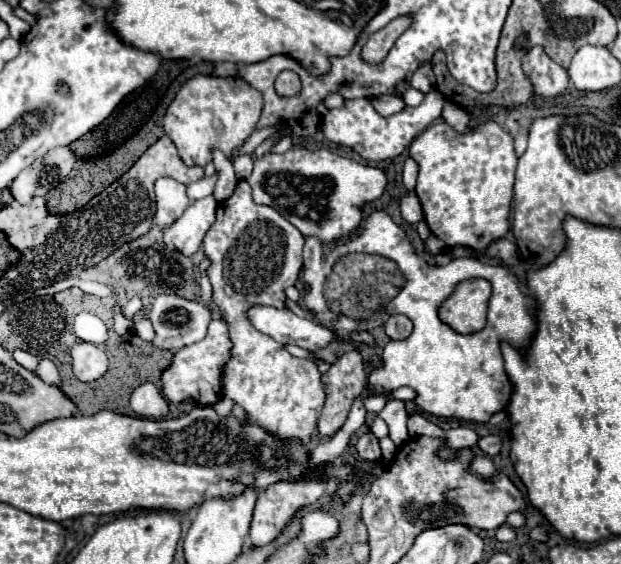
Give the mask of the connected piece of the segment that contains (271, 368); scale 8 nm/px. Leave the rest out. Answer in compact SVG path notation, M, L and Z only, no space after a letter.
M242 180L236 186L236 192L218 206L216 222L210 226L210 230L204 236L204 254L212 260L212 266L208 268L208 276L212 282L212 298L222 308L222 318L228 322L230 338L232 338L232 360L226 364L224 378L222 378L222 392L236 404L244 406L250 420L256 422L262 430L268 434L288 440L294 438L302 446L308 446L312 440L312 434L316 432L316 418L320 416L320 410L324 406L324 384L320 382L320 372L312 360L296 358L286 352L282 344L276 340L260 334L250 322L244 310L252 306L252 302L260 302L266 306L284 306L284 288L296 284L300 270L302 270L302 246L304 236L300 230L296 230L286 218L282 218L276 210L270 206L260 206L252 202L252 194L248 190L246 180Z

